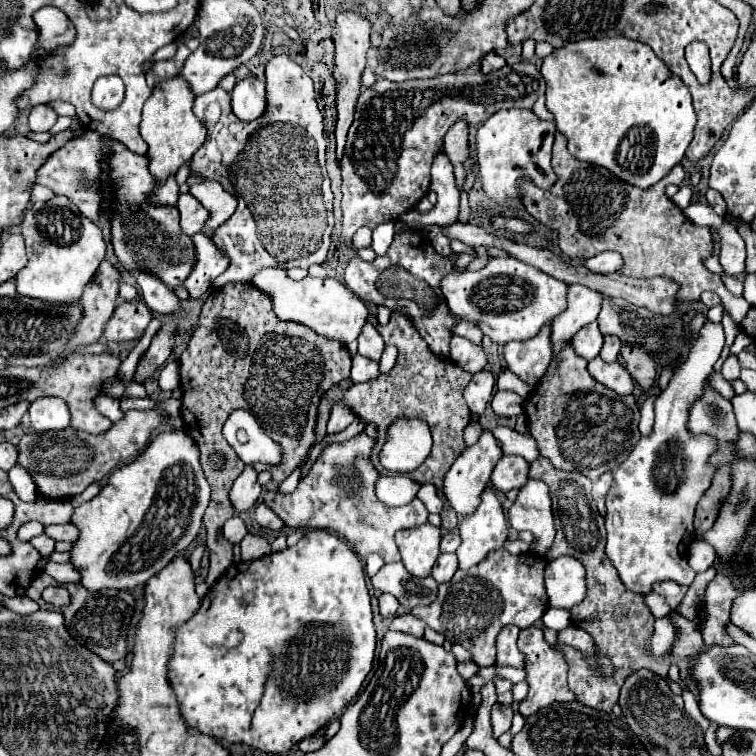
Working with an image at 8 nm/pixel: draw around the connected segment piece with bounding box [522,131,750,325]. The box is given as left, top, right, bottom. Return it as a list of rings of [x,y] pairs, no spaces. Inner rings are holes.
[[[556,131],[552,165],[558,173],[554,189],[542,193],[542,189],[534,189],[530,181],[522,181],[522,201],[534,219],[558,233],[558,247],[564,255],[572,259],[588,259],[604,251],[622,253],[624,265],[618,269],[618,273],[638,279],[666,275],[682,285],[678,291],[680,301],[700,299],[702,291],[714,291],[722,299],[724,313],[728,313],[732,321],[740,325],[750,309],[750,303],[744,297],[732,295],[720,277],[704,267],[704,259],[714,251],[710,229],[690,223],[684,213],[664,195],[666,185],[682,183],[682,165],[676,165],[660,183],[640,189],[622,181],[600,165],[584,163],[572,157],[566,149],[566,137],[560,131]]]

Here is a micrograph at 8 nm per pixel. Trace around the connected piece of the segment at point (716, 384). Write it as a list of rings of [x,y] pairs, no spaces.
[[[713,372],[711,374],[710,385],[727,399],[731,399],[736,395],[732,385],[727,382],[719,372]]]

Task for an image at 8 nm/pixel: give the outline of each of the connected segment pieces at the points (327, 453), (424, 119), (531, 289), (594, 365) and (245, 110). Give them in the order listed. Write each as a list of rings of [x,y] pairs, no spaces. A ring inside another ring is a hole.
[[[358,433],[356,437],[344,443],[328,445],[316,459],[308,477],[300,481],[298,489],[292,495],[266,493],[262,497],[262,503],[268,505],[284,521],[288,529],[328,529],[330,533],[344,537],[350,543],[352,551],[360,557],[378,553],[384,559],[384,563],[400,561],[394,533],[398,529],[410,529],[414,525],[426,523],[428,511],[418,499],[402,507],[388,507],[382,501],[378,501],[374,493],[374,481],[378,479],[378,471],[370,463],[372,445],[374,439],[370,439],[366,433]],[[346,485],[354,487],[352,501],[338,499],[338,493],[342,495],[342,489]]]
[[[528,61],[506,65],[490,75],[456,73],[432,79],[410,79],[402,83],[378,79],[358,99],[356,115],[348,129],[348,141],[342,155],[342,239],[350,243],[356,229],[364,225],[374,229],[384,221],[396,221],[402,213],[416,209],[418,201],[430,189],[430,165],[434,155],[444,149],[444,135],[452,123],[464,119],[470,127],[474,127],[500,109],[532,109],[536,99],[544,95],[544,89],[546,85],[542,73]]]
[[[452,251],[452,255],[450,255],[452,271],[446,277],[442,277],[442,281],[440,281],[440,291],[444,295],[444,301],[448,303],[448,309],[452,315],[456,315],[458,319],[476,323],[482,329],[482,333],[498,345],[534,337],[546,321],[552,321],[558,313],[562,313],[566,309],[568,285],[542,273],[540,269],[536,269],[532,265],[526,265],[514,257],[494,257],[484,269],[470,271],[470,269],[456,269],[456,259],[458,259],[458,253]]]
[[[596,357],[596,359],[588,361],[588,371],[592,373],[592,377],[598,383],[602,383],[604,387],[608,387],[608,389],[612,389],[612,391],[616,391],[620,395],[632,393],[632,389],[634,389],[632,375],[618,361],[604,363],[600,357]]]
[[[246,77],[232,91],[232,111],[240,121],[254,121],[266,113],[266,83]]]

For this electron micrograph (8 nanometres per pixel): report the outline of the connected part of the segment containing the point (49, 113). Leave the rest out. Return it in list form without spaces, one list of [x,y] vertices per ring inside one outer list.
[[[36,105],[28,117],[30,131],[50,131],[52,125],[56,123],[56,119],[58,119],[58,115],[50,105]]]

